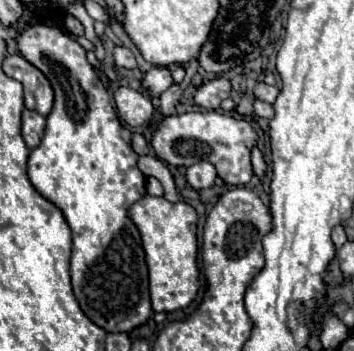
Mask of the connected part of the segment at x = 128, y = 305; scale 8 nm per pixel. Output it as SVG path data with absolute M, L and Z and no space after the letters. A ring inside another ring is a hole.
M36 23L36 25L30 25L26 31L22 31L20 39L18 39L18 49L20 53L32 63L36 65L46 77L48 81L52 83L52 89L54 89L54 107L52 107L52 113L46 117L46 131L44 131L44 137L42 137L42 143L32 149L30 157L28 157L28 179L30 183L34 185L34 189L46 197L50 203L54 203L62 213L64 213L64 219L66 223L70 225L72 229L72 259L70 259L70 275L72 275L72 289L74 289L74 295L84 311L84 315L98 327L106 329L106 331L132 331L134 327L146 323L150 317L152 317L152 307L150 307L150 293L148 293L148 269L146 269L146 263L144 263L144 249L142 249L142 243L140 243L140 235L138 235L138 229L136 225L130 221L128 217L128 209L130 205L134 205L140 197L146 195L146 187L144 187L144 173L138 169L136 165L136 159L138 155L132 151L132 145L130 145L130 131L126 127L122 127L122 123L116 119L114 115L114 109L112 109L112 103L110 103L110 97L108 97L108 91L106 87L102 85L102 81L98 79L94 67L86 61L86 51L76 43L72 41L60 27L48 27L44 23Z

